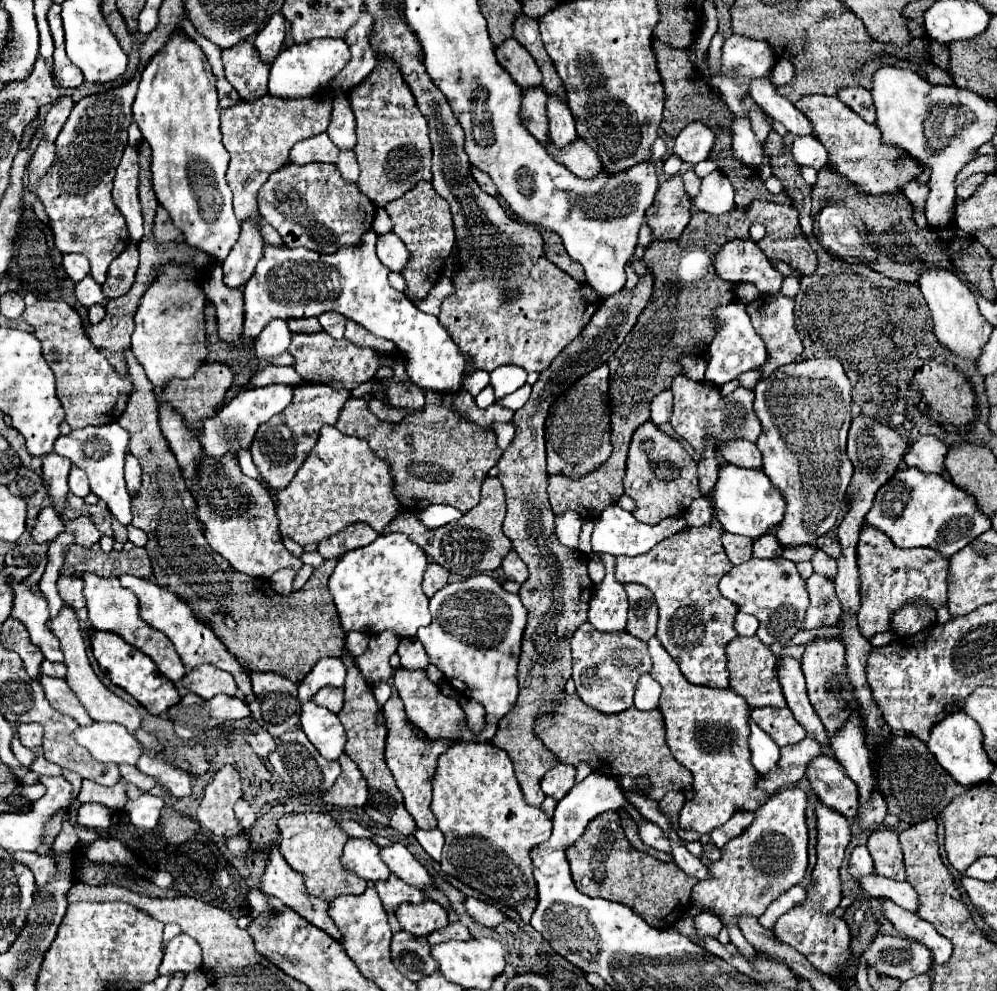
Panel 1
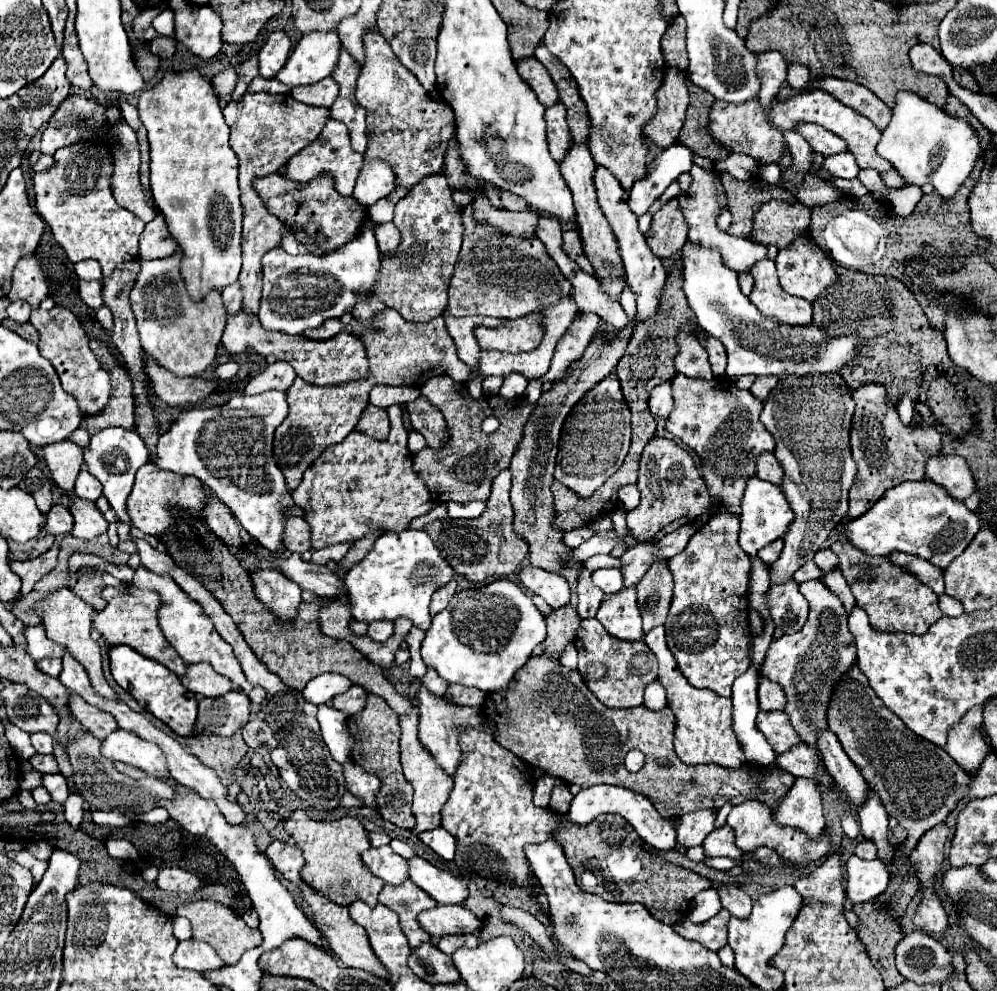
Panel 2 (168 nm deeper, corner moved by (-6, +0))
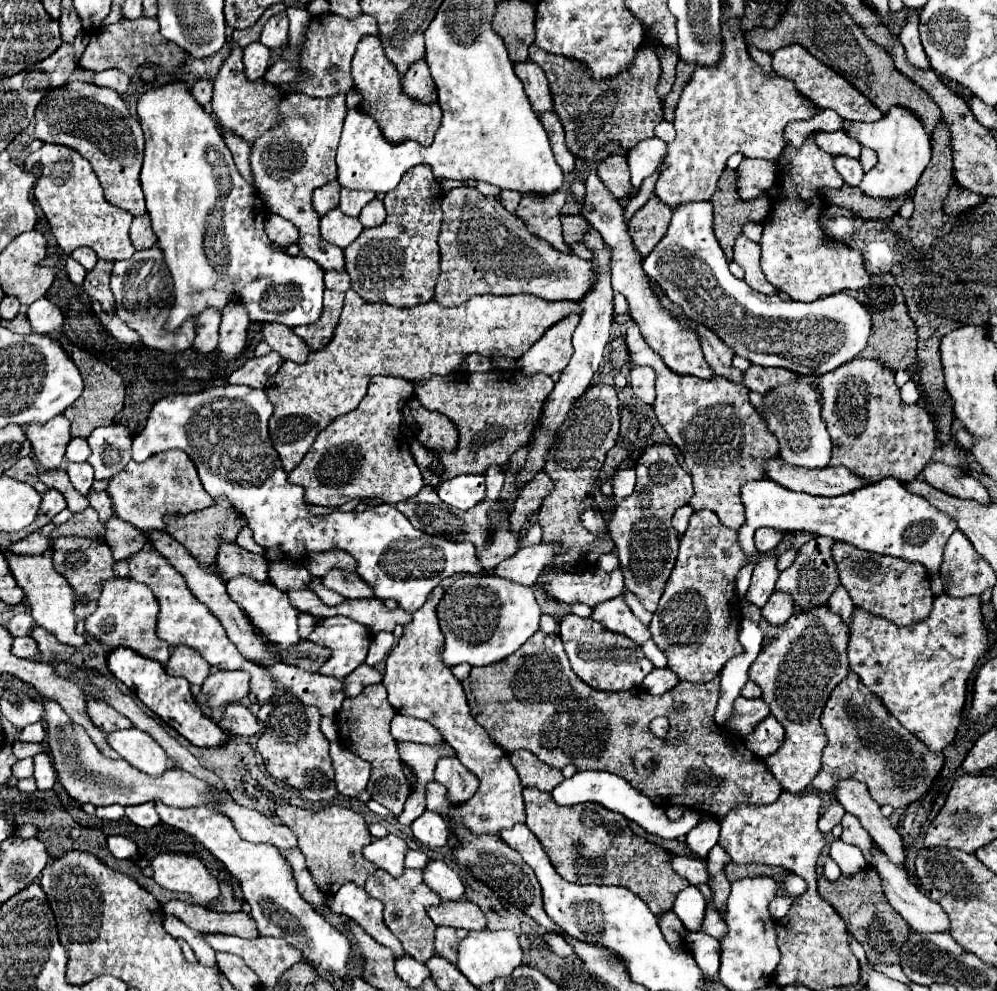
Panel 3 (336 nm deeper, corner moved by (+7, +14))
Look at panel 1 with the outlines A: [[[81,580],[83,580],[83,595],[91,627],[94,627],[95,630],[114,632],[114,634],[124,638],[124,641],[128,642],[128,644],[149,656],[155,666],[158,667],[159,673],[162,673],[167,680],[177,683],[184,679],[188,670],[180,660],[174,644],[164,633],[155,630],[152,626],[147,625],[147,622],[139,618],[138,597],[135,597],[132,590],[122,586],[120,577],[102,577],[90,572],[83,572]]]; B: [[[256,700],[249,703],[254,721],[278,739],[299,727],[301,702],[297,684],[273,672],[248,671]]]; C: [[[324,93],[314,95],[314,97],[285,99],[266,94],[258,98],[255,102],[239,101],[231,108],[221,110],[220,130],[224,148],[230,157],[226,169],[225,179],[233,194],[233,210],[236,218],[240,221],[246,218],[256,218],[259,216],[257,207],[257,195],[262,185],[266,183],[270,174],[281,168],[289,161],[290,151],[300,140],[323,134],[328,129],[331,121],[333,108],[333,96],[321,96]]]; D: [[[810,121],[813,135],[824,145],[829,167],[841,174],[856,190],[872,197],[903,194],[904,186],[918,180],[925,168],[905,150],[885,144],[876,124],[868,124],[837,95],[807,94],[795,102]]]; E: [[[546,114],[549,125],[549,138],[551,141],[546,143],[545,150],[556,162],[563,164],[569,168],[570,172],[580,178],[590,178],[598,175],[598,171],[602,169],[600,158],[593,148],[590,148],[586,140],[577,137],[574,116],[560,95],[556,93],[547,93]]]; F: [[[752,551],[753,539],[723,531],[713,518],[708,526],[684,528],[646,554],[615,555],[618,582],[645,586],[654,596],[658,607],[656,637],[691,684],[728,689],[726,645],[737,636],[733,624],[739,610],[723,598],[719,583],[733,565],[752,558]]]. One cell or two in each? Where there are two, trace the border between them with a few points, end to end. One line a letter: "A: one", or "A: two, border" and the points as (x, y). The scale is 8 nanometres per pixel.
A: one
B: one
C: one
D: one
E: two, border (576, 137), (563, 146), (558, 146), (550, 141)
F: two, border (723, 531), (720, 537), (721, 545), (725, 555), (733, 564)

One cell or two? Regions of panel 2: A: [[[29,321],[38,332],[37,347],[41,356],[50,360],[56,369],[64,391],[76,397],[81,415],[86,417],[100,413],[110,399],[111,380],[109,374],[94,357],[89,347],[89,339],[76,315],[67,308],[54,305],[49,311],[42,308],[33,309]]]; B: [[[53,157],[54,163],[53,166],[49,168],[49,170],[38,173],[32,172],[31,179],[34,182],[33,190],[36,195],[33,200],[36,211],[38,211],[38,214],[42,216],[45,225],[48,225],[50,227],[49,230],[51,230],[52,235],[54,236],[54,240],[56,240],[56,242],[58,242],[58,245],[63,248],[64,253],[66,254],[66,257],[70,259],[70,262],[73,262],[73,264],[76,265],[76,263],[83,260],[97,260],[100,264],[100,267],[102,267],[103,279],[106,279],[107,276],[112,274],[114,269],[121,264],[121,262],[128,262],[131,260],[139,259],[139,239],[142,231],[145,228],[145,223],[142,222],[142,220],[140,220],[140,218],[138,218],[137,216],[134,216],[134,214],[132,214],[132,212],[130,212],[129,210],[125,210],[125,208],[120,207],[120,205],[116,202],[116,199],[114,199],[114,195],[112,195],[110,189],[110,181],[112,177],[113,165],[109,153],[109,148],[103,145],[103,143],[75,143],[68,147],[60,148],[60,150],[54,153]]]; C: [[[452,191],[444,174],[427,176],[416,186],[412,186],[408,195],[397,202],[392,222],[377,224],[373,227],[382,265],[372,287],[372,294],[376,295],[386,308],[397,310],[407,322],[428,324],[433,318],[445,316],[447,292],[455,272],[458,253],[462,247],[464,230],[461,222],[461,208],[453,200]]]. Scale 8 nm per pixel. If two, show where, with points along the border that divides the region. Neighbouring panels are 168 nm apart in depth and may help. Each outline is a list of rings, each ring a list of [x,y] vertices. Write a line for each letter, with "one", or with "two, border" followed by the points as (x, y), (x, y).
A: one
B: one
C: two, border (393, 221), (400, 234), (400, 239), (391, 253), (381, 255)

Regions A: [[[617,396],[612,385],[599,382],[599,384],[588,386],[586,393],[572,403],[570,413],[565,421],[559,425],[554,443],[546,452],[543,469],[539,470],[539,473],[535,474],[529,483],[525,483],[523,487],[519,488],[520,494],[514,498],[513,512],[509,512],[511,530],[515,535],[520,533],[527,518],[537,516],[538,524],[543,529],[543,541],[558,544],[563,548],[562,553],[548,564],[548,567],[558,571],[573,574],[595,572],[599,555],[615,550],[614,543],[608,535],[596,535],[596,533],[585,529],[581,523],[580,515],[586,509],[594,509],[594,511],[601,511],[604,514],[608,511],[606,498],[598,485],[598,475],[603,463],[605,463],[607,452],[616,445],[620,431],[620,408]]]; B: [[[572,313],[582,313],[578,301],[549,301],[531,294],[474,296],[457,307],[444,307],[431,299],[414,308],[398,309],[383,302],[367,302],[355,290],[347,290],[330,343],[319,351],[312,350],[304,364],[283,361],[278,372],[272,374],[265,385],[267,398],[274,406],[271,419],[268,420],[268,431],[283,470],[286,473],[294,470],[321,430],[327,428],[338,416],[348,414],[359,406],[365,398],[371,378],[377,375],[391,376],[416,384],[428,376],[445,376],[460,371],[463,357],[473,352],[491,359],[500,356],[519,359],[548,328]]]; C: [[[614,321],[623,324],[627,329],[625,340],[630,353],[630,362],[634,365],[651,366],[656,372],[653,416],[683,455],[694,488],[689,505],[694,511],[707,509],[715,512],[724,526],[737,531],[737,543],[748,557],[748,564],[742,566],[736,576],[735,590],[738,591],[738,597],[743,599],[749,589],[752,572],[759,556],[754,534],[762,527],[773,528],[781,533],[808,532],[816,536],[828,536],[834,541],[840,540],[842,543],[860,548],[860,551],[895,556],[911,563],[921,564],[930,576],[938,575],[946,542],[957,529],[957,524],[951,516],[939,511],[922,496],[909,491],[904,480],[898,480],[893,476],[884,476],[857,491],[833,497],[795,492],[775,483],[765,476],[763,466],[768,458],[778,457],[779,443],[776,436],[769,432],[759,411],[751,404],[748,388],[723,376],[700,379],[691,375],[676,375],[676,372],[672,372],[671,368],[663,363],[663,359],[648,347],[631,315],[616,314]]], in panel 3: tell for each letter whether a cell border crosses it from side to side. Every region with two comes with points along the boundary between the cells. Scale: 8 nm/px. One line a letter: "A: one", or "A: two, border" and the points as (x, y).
A: two, border (542, 469), (552, 481), (553, 486), (542, 500), (536, 515)
B: one
C: two, border (766, 477), (749, 480), (739, 489), (744, 518), (736, 529)

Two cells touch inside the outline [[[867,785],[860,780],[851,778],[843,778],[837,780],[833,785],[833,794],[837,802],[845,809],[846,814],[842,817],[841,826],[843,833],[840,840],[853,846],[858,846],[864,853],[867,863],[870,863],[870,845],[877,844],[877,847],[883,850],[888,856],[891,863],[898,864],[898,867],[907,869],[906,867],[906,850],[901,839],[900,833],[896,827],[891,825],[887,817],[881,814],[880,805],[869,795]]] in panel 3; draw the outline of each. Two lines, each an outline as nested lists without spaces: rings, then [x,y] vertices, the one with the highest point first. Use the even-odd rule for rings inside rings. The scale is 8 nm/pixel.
[[[843,778],[833,785],[833,794],[845,812],[856,816],[867,830],[871,843],[883,850],[891,863],[906,867],[906,850],[896,827],[881,814],[880,805],[869,795],[867,785],[860,780]]]
[[[844,814],[842,817],[841,826],[843,826],[843,833],[841,834],[840,840],[853,846],[858,846],[864,853],[864,857],[867,863],[870,863],[870,845],[871,839],[867,830],[861,826],[856,816],[851,814]]]

